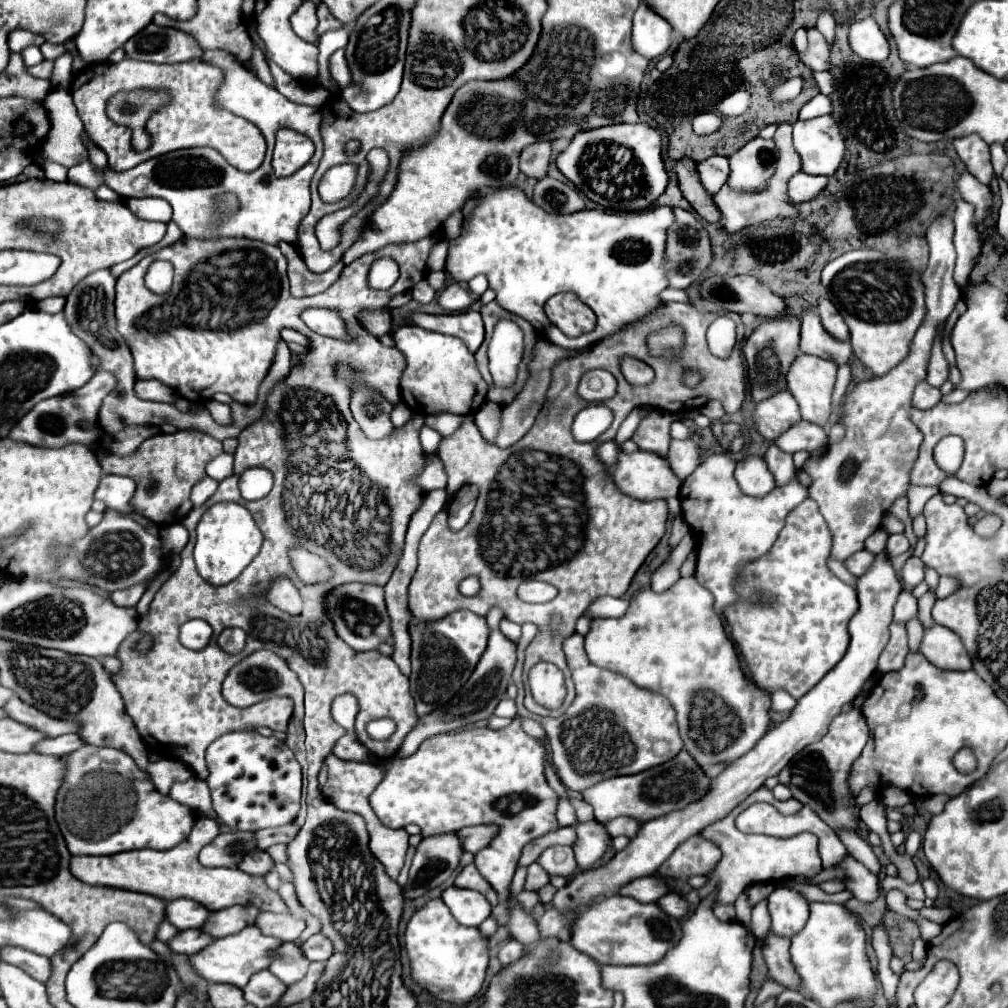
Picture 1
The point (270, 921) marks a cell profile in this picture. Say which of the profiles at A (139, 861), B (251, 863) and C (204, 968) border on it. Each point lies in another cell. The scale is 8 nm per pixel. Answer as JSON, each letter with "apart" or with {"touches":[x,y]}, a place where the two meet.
{"A":{"touches":[274,912]},"B":"apart","C":{"touches":[267,934]}}

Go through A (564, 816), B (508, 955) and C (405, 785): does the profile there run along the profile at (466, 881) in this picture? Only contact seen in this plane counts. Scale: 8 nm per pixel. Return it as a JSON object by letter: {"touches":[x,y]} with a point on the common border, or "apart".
{"A":"apart","B":"apart","C":{"touches":[486,880]}}

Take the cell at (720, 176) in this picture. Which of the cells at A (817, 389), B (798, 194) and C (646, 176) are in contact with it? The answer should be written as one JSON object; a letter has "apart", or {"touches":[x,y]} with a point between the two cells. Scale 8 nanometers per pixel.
{"A":"apart","B":"apart","C":"apart"}

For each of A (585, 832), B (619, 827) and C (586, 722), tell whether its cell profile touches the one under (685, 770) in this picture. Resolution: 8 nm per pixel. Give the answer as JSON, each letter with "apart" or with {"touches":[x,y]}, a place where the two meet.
{"A":{"touches":[599,821]},"B":{"touches":[623,816]},"C":{"touches":[631,773]}}

